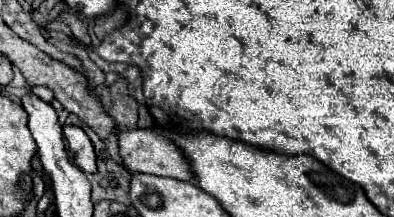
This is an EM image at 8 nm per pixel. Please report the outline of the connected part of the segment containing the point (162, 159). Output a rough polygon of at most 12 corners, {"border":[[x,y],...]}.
{"border":[[154,129],[118,133],[130,173],[194,179],[182,151]]}

